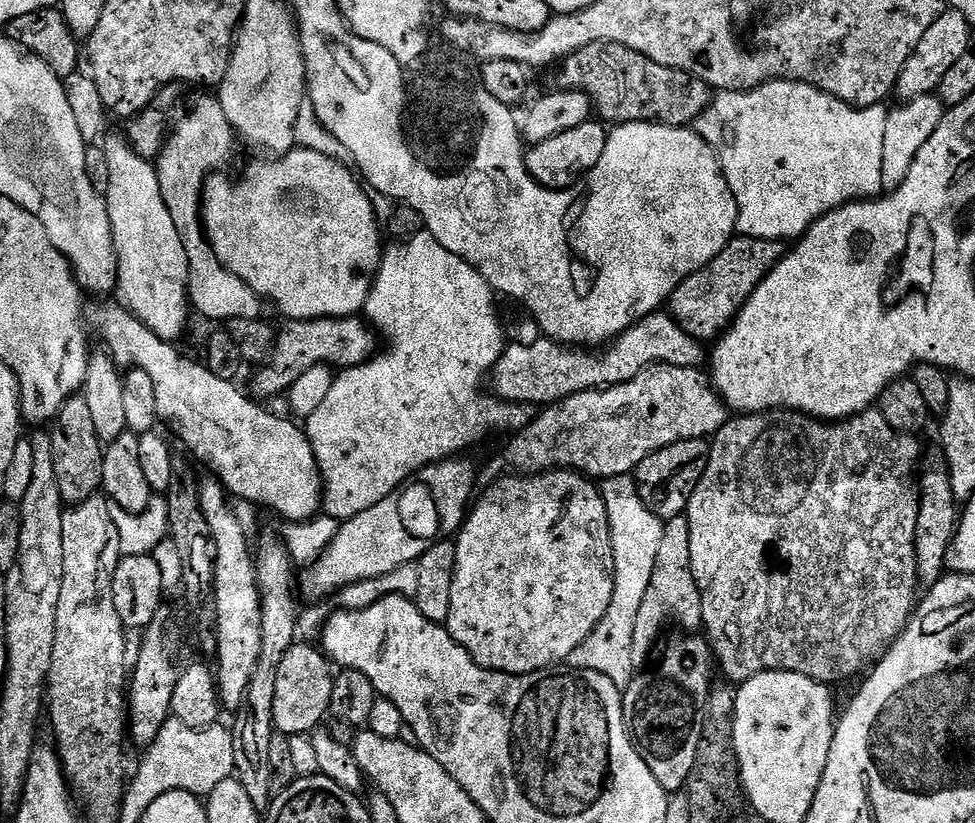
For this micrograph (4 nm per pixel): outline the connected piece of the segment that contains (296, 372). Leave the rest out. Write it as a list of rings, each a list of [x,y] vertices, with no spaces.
[[[359,315],[338,316],[335,320],[293,320],[285,323],[276,333],[274,354],[267,364],[255,369],[256,377],[252,380],[251,395],[257,401],[269,402],[275,396],[283,397],[314,366],[326,364],[333,370],[353,368],[367,364],[377,355],[378,336],[370,327],[367,319]]]

